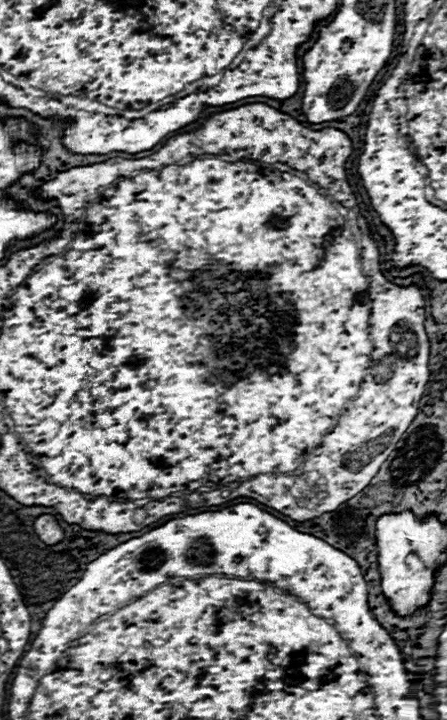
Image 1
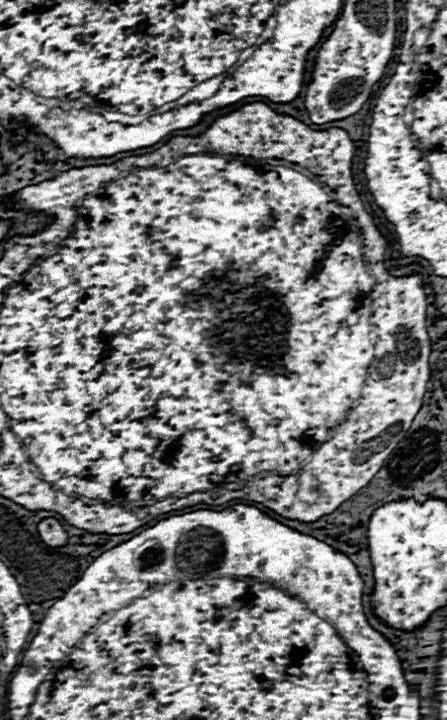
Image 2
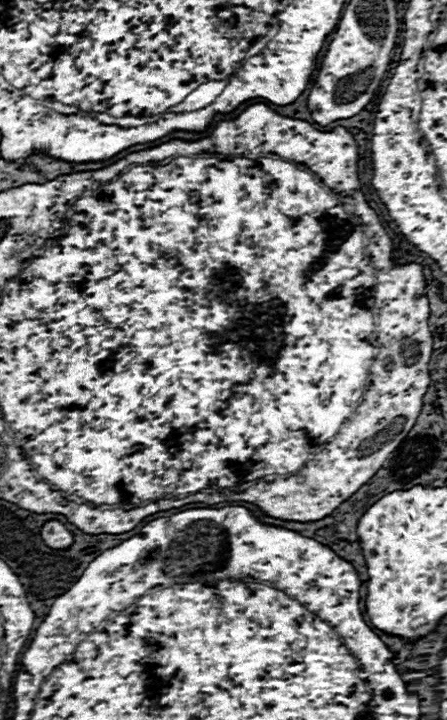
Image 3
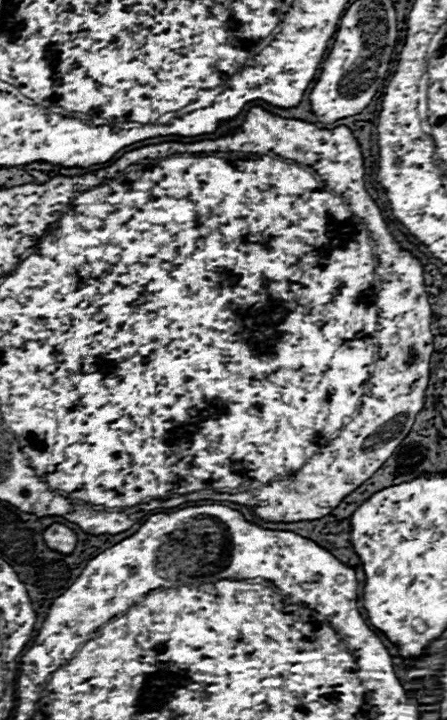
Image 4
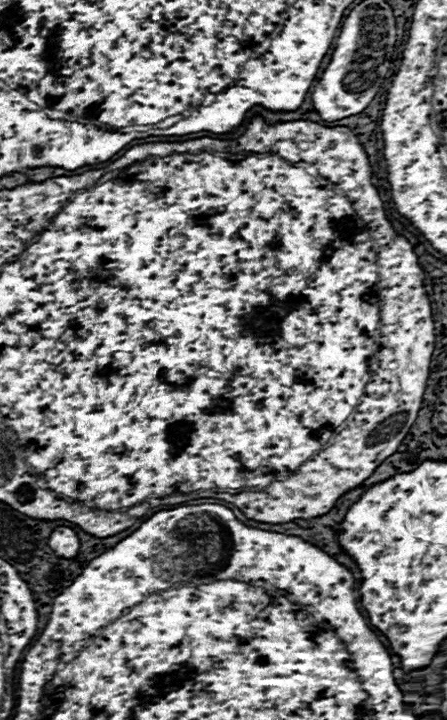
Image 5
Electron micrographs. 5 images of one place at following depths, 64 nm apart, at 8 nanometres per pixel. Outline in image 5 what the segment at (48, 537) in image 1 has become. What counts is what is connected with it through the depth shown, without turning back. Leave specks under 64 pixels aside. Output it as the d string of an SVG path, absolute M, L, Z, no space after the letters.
M66 526L56 528L50 534L48 544L58 558L74 558L80 550L80 540L78 540L76 532L72 528L66 528Z

